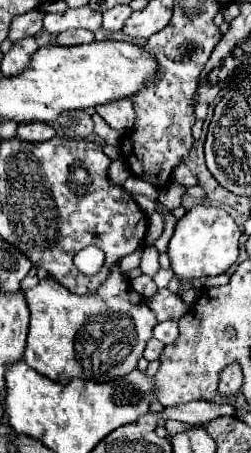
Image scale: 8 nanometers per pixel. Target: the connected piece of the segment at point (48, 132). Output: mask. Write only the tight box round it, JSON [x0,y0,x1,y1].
[17,123,55,141]

